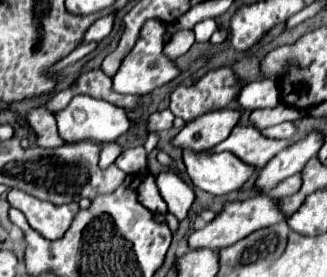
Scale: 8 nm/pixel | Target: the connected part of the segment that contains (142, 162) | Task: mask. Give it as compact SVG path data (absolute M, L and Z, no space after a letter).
M131 147L117 157L115 165L129 175L141 174L147 168L147 157L147 151L143 147Z

